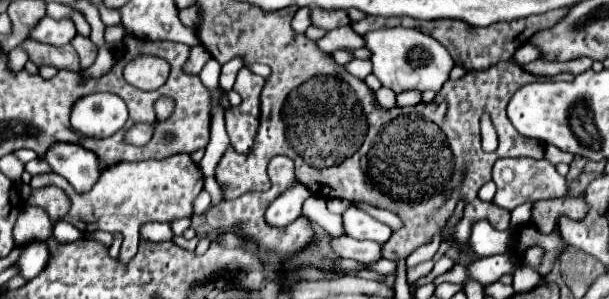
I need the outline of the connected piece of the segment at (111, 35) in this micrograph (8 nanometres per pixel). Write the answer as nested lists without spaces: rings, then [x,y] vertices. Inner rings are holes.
[[[122,24],[106,27],[104,32],[104,39],[108,43],[121,41],[123,40],[124,36],[125,29]]]

